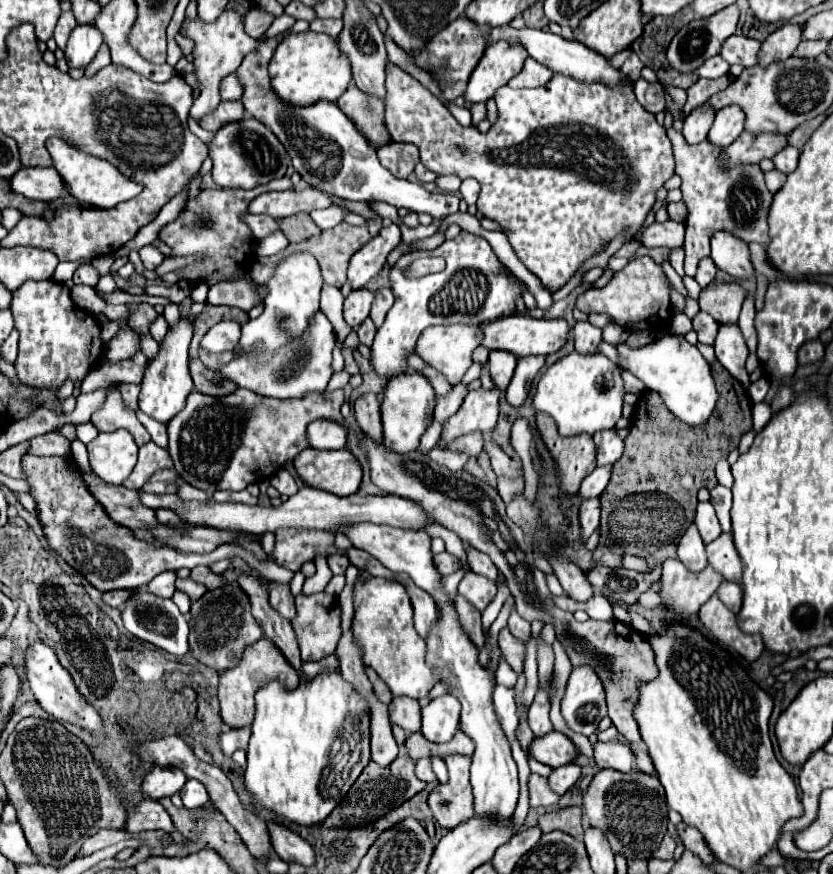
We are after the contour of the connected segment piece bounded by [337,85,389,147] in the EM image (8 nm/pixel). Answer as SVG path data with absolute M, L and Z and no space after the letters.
M351 85L339 99L337 105L345 115L355 123L355 127L367 137L367 141L373 147L381 147L389 141L389 133L385 129L383 119L383 105L381 101L375 101L373 97L365 97L361 91L357 91L355 85Z

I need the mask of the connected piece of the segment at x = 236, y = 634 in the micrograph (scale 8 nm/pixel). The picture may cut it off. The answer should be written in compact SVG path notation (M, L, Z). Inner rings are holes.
M225 585L215 591L207 591L189 611L189 649L193 657L215 669L217 673L233 669L245 651L245 647L257 643L263 637L261 627L251 615L251 605L239 585Z

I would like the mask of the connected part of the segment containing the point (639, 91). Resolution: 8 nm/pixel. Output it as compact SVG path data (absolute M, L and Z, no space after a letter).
M637 79L635 81L635 95L637 95L639 103L651 113L659 113L665 109L665 91L659 81L649 83L645 79Z

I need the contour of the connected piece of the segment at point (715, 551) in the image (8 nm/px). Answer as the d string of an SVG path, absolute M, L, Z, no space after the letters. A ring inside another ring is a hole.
M721 533L707 545L707 561L709 567L713 567L713 571L717 571L725 581L737 583L741 579L741 559L733 549L731 533Z

